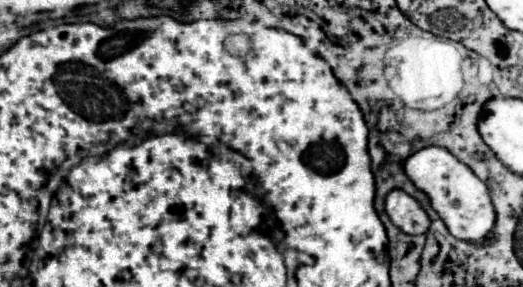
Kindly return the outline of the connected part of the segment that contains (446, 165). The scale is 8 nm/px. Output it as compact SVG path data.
M426 146L412 152L404 160L404 172L412 184L430 198L430 206L438 212L454 238L482 242L490 234L494 226L494 208L486 184L478 180L476 174L446 148Z

